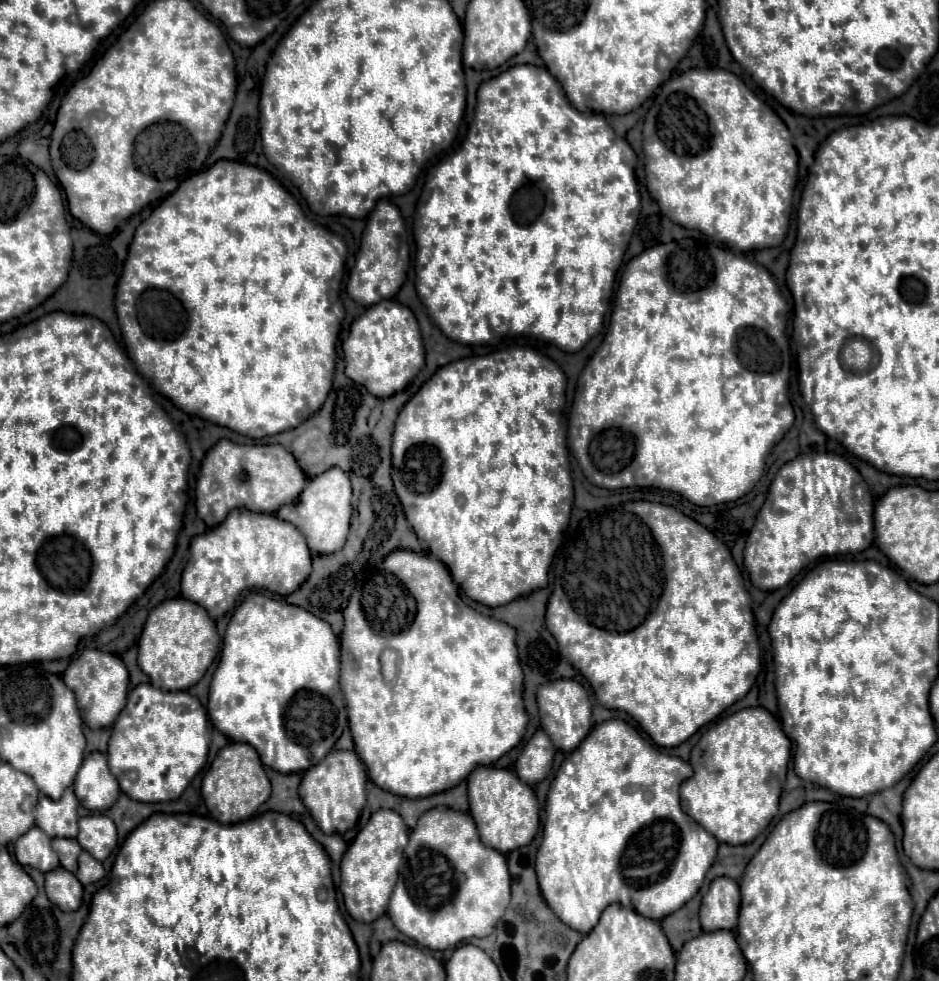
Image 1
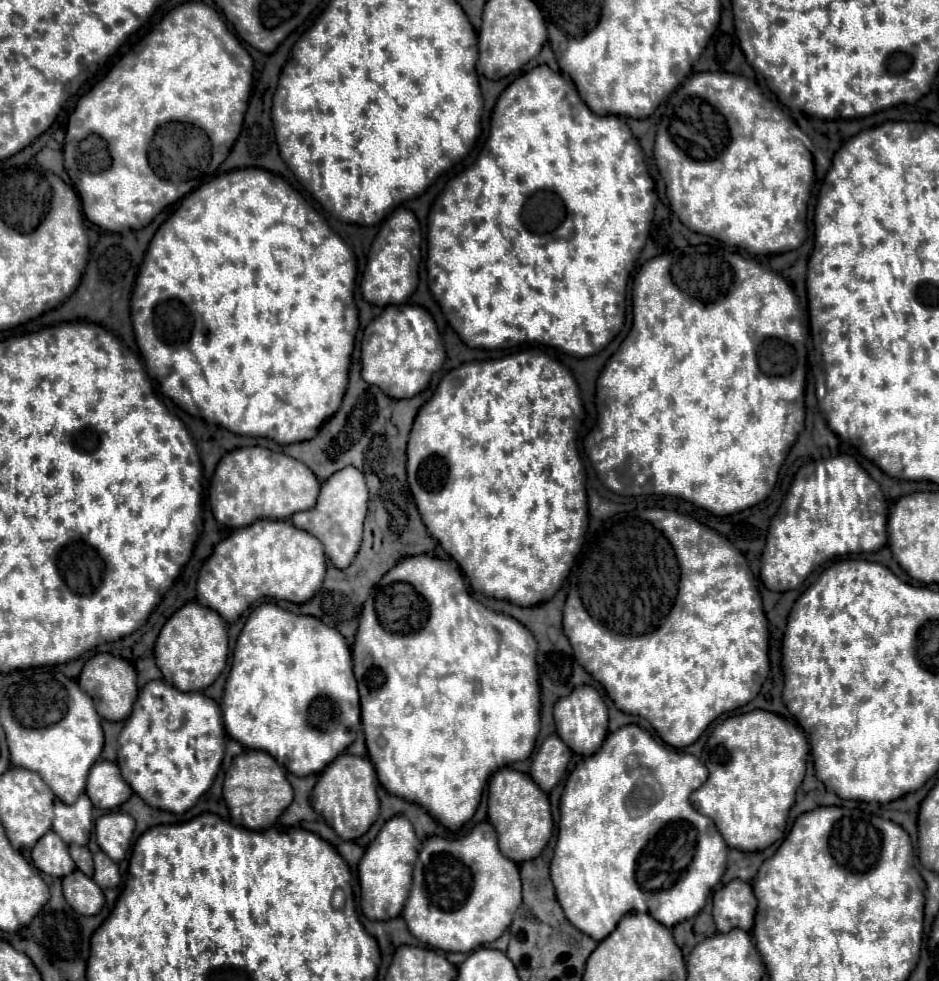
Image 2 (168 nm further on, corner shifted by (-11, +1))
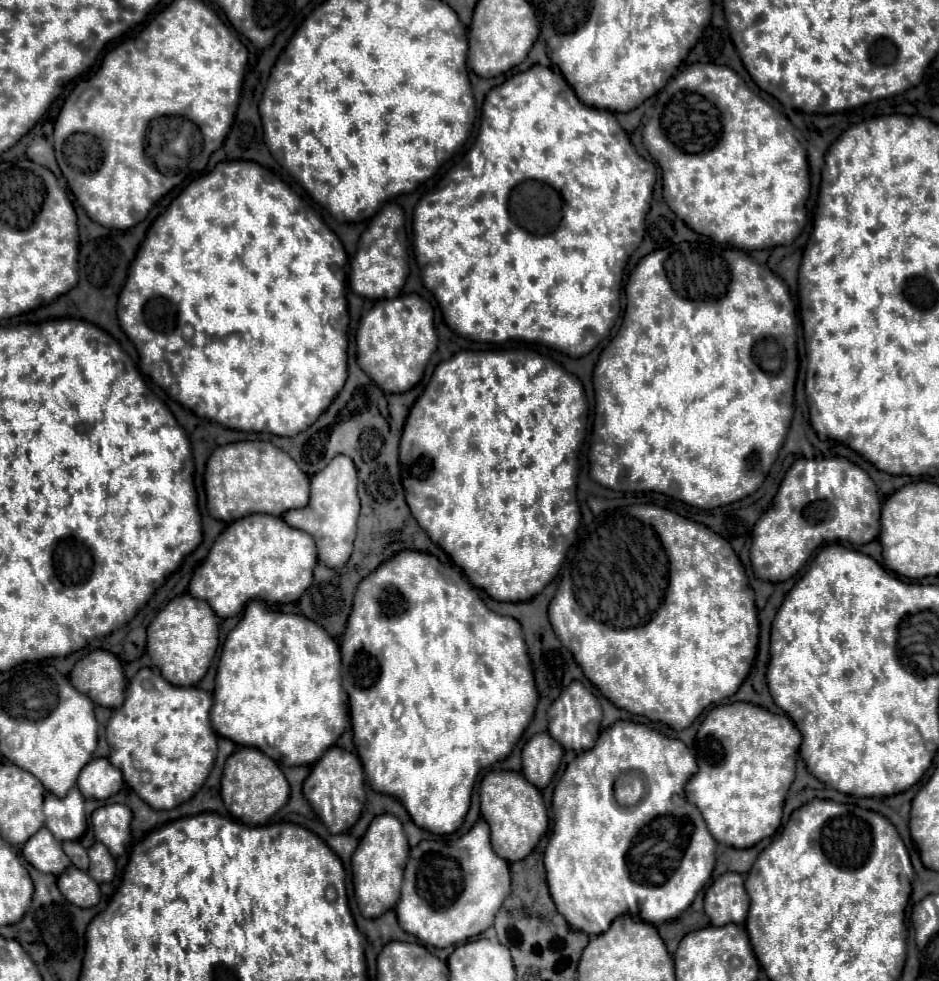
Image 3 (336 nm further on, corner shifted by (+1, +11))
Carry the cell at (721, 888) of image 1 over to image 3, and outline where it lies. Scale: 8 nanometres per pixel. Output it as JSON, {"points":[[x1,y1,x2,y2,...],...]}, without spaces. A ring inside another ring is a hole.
{"points":[[735,872,721,874,705,892,705,914,713,926,745,922,749,896,743,878]]}

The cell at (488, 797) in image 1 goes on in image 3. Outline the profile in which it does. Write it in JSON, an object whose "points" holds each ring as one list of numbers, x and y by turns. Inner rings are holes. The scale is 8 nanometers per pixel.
{"points":[[491,770,481,780,479,798,481,816,487,820,491,828,493,850,507,862,523,860,537,846,539,838,545,834,549,826,541,792,533,788,533,784,529,784,525,776,521,776,521,772]]}

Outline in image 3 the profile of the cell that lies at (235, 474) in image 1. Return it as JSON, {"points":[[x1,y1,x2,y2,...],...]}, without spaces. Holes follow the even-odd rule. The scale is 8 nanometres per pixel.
{"points":[[245,440,219,446,205,468,207,510,213,518,233,522,253,512,283,516,291,508,303,508,309,502,309,478,297,462,271,442]]}

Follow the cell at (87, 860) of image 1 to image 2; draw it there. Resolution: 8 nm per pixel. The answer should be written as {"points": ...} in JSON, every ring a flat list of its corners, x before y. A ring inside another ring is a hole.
{"points":[[97,852,93,858,95,858,95,876,93,876,93,880,95,880,103,890,105,890,105,888,117,888,119,882,121,882,117,864,115,864,105,852]]}

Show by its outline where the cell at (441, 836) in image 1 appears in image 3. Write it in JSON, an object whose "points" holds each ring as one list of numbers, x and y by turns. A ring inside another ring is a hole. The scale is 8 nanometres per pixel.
{"points":[[479,818,473,828,457,840,423,840,411,848,405,884,395,912,405,932,435,948,447,948,485,932,509,896,509,888,509,862,493,852,489,826]]}

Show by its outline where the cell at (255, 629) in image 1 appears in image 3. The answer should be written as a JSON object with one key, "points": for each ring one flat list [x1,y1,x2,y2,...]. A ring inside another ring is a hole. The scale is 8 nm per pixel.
{"points":[[257,600,249,602,221,650,211,724,221,736,235,744,257,748,283,766,315,764,349,724,349,700,341,684,341,656,335,640,305,616,273,612]]}

